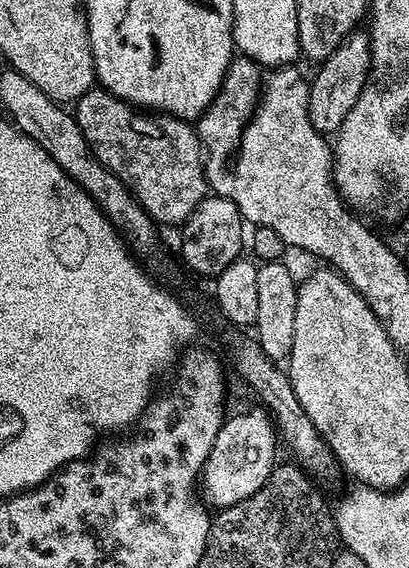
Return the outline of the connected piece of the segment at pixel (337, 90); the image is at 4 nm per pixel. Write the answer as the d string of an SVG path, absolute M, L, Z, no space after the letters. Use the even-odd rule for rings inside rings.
M359 28L328 56L325 62L317 67L318 75L310 82L308 96L308 116L312 124L321 134L330 136L338 131L340 124L344 124L344 116L352 112L352 104L360 96L366 78L370 75L370 36L365 29Z

